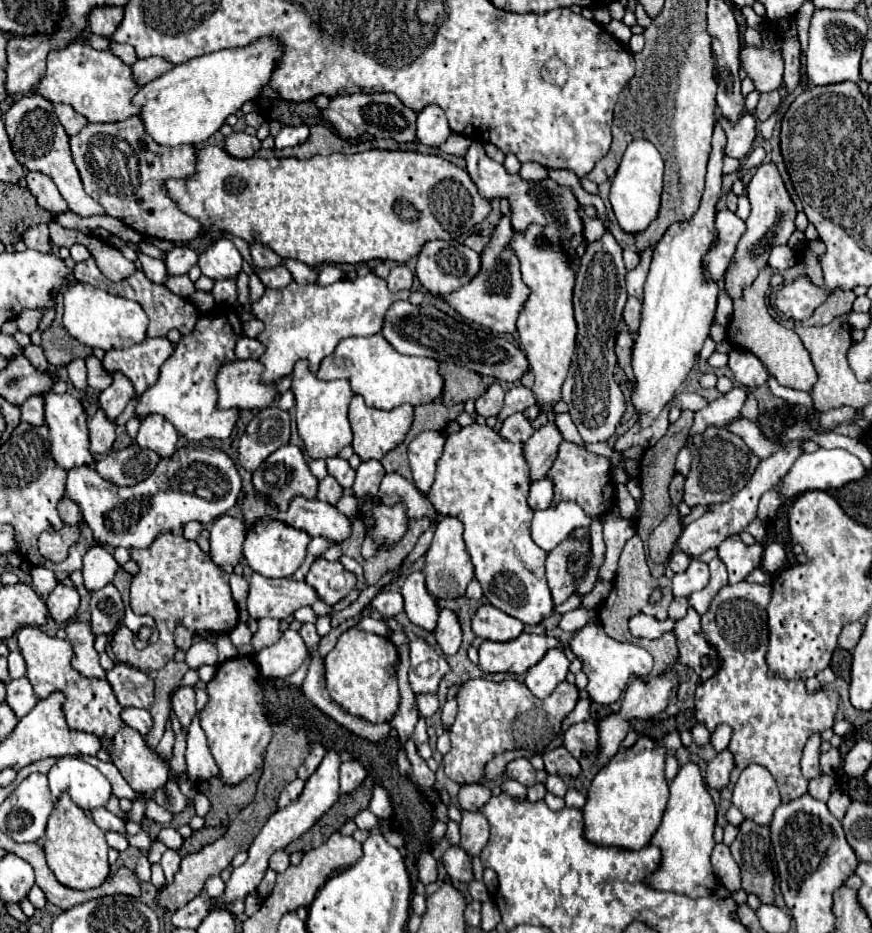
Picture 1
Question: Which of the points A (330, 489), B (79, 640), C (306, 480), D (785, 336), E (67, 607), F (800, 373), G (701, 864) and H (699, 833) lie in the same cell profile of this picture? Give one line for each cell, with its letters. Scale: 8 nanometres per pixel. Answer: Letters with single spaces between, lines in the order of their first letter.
A
B
C
D F
E
G H

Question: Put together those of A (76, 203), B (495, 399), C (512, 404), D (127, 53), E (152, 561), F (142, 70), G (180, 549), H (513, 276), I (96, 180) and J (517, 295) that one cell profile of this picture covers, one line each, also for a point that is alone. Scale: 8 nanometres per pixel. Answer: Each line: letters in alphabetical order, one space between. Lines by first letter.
A
B
C
D
E G
F
H J
I

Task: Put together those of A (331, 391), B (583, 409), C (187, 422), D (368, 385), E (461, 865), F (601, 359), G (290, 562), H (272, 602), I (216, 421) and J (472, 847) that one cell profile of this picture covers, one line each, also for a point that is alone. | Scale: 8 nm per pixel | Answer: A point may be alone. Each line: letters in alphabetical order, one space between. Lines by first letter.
A
B F
C I
D
E
G
H
J

